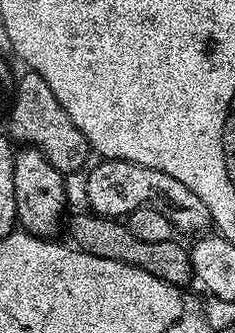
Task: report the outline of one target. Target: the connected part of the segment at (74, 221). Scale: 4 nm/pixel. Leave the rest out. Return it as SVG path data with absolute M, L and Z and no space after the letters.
M89 211L79 213L67 223L70 240L76 248L85 250L87 254L97 255L101 259L110 259L113 262L128 263L139 270L148 271L162 281L179 288L186 288L189 281L192 282L193 274L190 260L190 252L177 243L178 240L165 240L160 243L148 243L138 239L129 231L127 225L116 218L105 218Z

